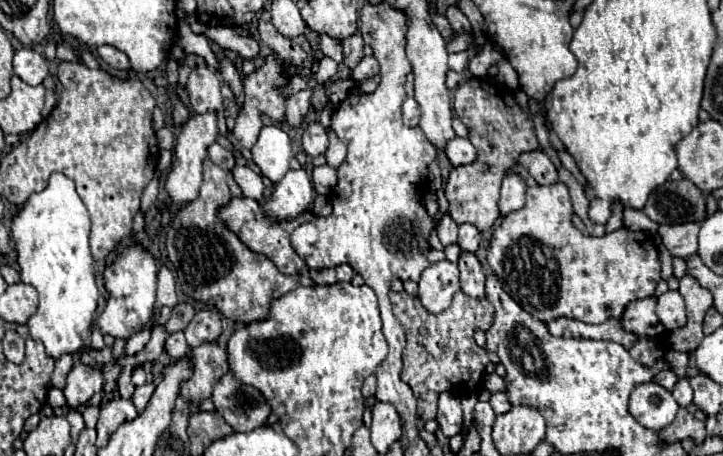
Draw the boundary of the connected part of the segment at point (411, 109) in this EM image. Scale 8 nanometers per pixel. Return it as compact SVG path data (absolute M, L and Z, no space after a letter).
M407 97L402 105L402 115L404 115L404 125L416 127L420 121L420 107L414 97Z

